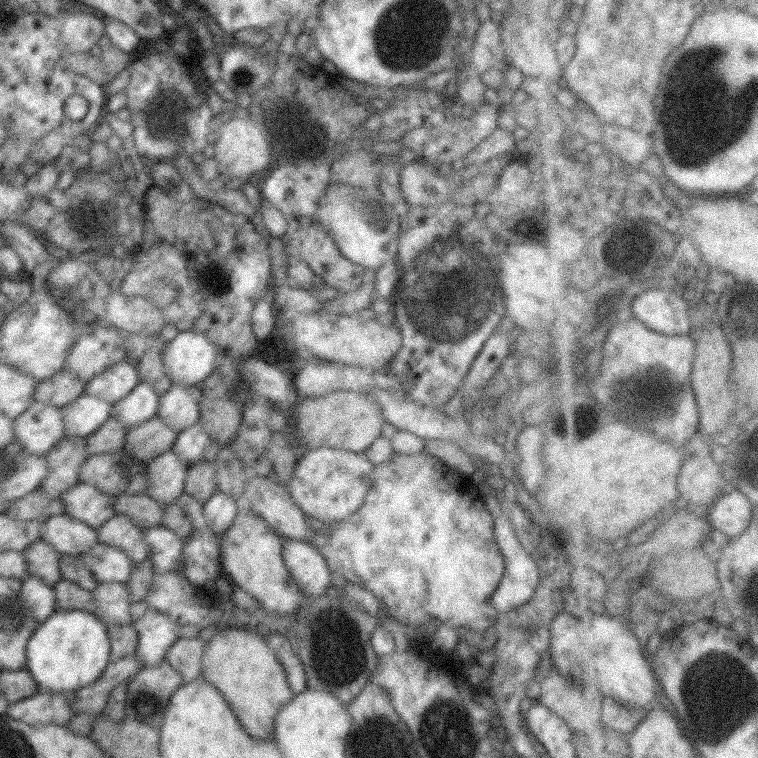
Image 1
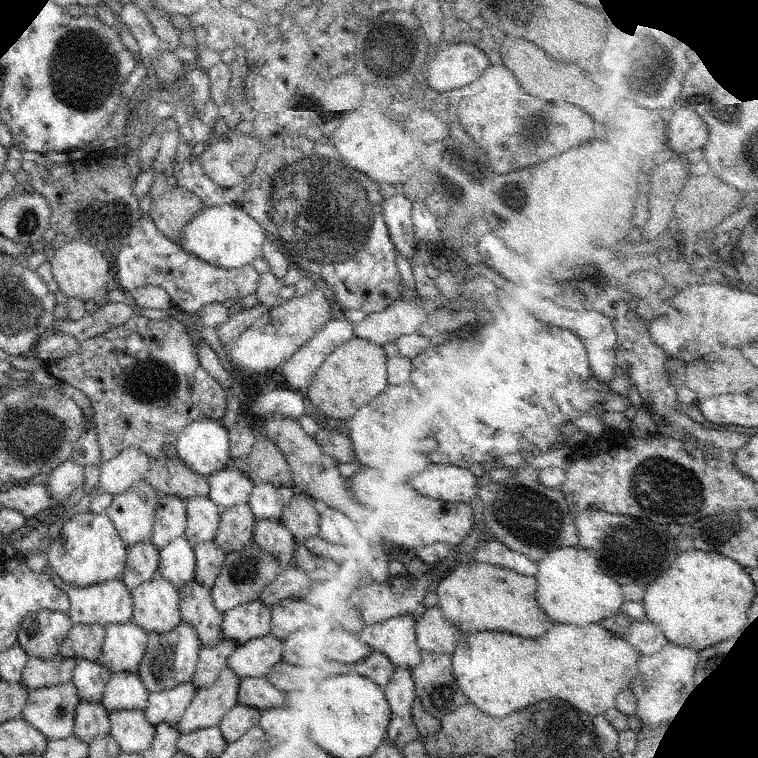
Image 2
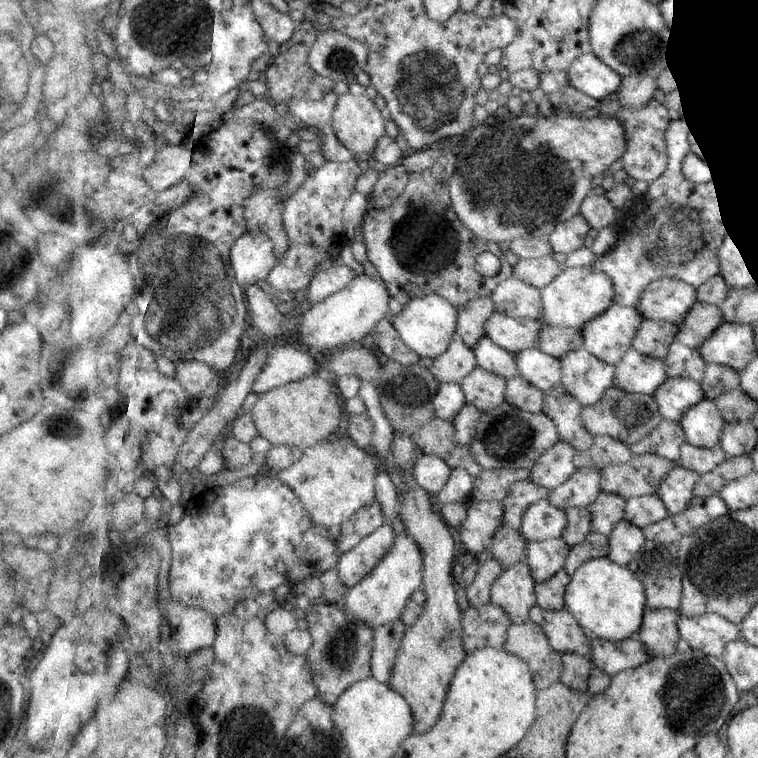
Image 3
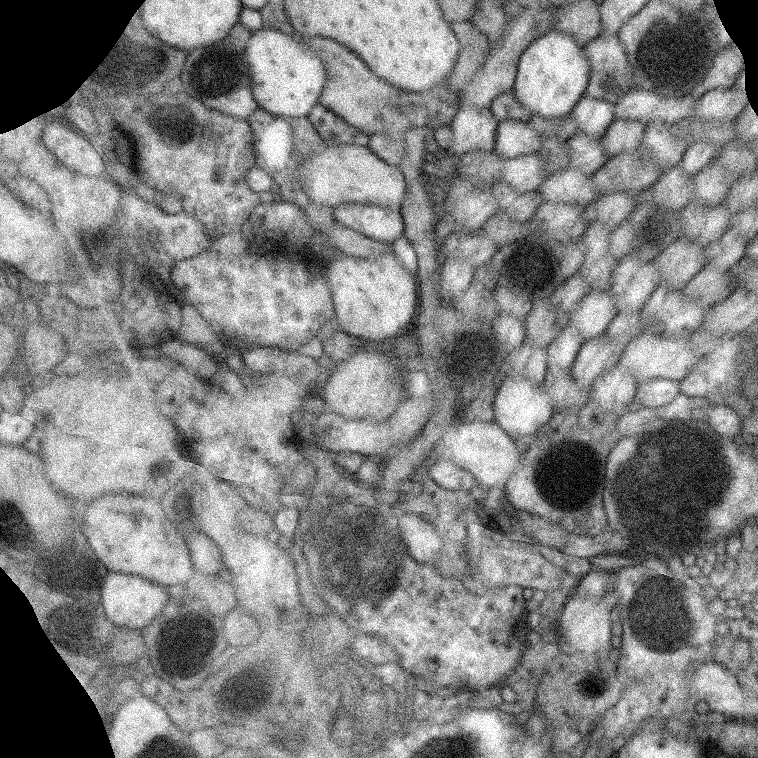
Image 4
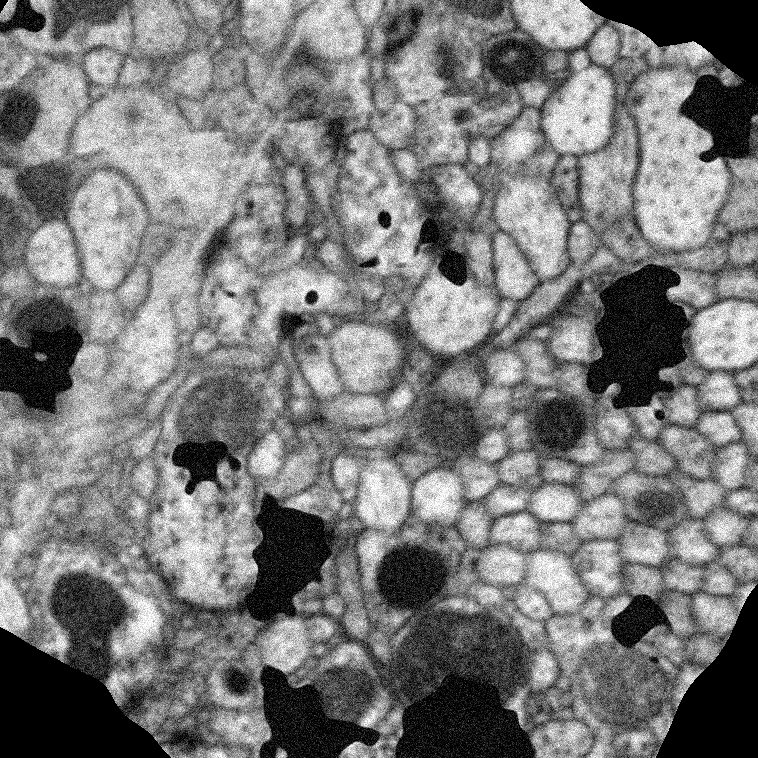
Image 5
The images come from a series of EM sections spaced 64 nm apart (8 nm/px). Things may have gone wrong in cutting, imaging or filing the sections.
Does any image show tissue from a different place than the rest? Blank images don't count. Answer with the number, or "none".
none

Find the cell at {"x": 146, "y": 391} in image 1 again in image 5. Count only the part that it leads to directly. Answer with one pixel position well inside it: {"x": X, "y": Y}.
{"x": 504, "y": 499}

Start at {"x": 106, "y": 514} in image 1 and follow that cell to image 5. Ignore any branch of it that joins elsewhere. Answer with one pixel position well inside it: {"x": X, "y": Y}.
{"x": 614, "y": 426}

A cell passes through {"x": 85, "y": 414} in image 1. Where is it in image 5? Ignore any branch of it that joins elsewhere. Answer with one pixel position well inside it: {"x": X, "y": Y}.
{"x": 551, "y": 501}

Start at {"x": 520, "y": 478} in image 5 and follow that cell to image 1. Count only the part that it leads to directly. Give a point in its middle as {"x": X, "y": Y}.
{"x": 148, "y": 443}

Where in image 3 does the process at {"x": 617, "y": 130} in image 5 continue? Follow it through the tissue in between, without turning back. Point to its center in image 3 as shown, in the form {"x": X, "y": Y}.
{"x": 431, "y": 650}

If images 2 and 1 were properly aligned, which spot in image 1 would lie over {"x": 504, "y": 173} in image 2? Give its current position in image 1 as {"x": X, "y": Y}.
{"x": 598, "y": 400}

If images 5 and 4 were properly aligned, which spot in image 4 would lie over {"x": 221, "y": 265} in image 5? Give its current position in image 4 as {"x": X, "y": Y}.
{"x": 205, "y": 457}

